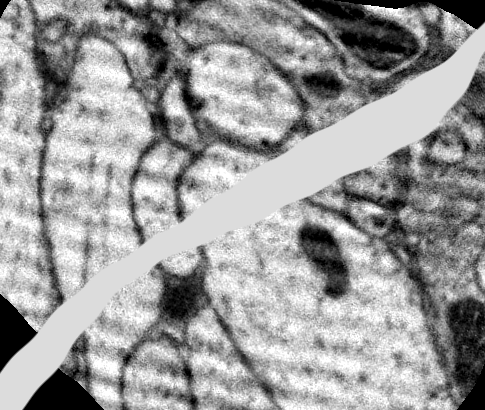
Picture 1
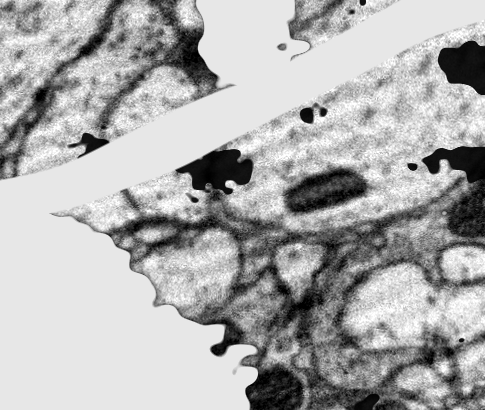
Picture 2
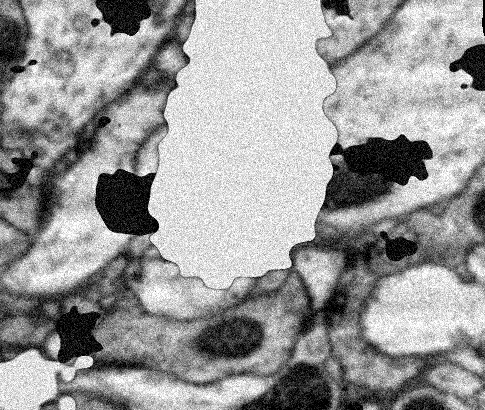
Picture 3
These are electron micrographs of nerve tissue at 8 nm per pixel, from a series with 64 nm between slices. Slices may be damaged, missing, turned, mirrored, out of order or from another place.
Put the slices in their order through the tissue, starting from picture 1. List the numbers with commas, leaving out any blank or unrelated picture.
1, 2, 3

